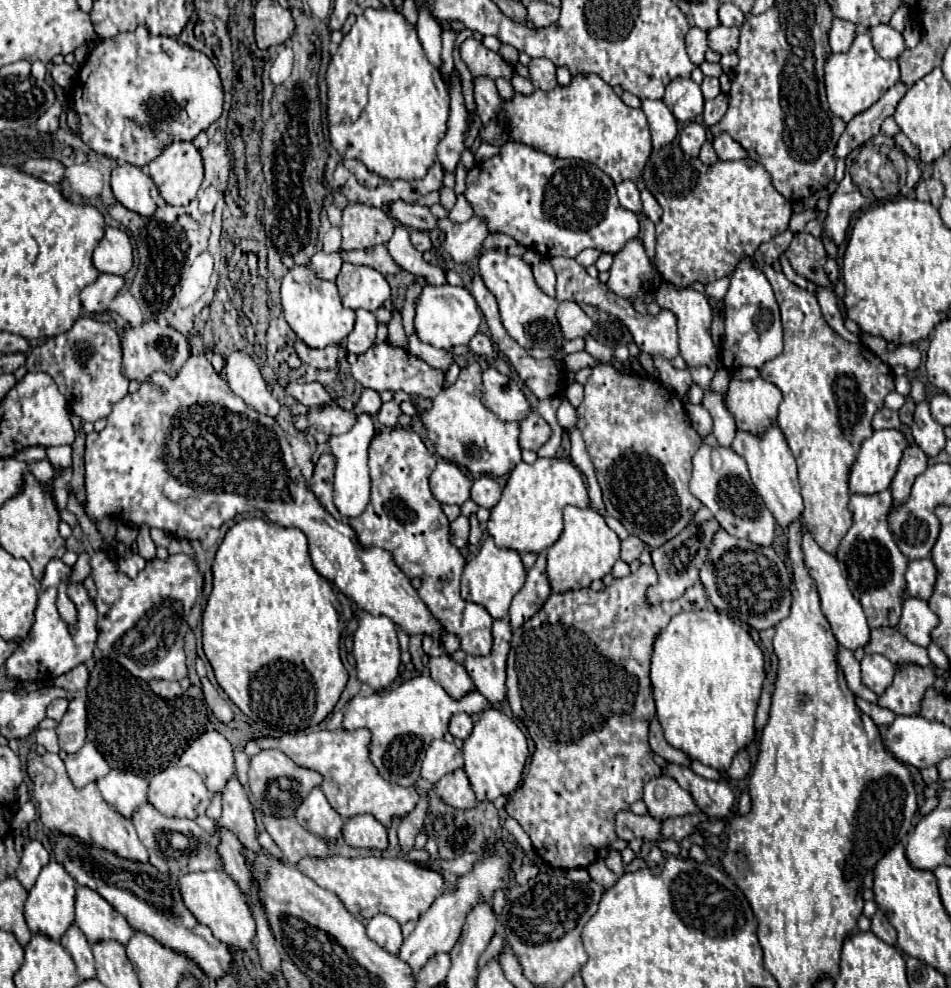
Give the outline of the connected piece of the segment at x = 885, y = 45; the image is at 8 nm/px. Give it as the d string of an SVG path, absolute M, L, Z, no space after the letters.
M876 25L870 29L870 35L876 53L884 59L898 59L898 55L904 51L902 33L892 25Z

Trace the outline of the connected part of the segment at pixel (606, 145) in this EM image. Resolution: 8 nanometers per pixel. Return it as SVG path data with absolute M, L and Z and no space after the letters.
M578 75L568 87L558 85L552 91L538 89L532 97L516 93L510 103L504 101L504 115L512 127L512 141L520 141L562 159L584 159L600 167L614 183L636 181L652 151L642 109L626 107L612 87L598 75Z

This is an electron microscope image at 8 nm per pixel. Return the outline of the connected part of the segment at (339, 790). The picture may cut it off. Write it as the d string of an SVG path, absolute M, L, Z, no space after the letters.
M322 729L304 735L282 735L278 739L264 737L256 739L256 743L260 745L260 749L280 749L296 765L318 771L324 777L320 787L328 803L340 817L350 819L368 813L380 819L384 827L390 827L394 817L404 817L414 809L418 795L414 787L400 787L380 777L380 773L376 771L376 767L372 767L372 761L368 759L368 739L372 739L372 733L364 729L354 729L354 731Z

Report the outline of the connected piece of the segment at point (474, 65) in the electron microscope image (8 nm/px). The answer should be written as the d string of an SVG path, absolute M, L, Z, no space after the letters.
M470 37L462 43L460 55L462 55L462 61L468 65L472 77L484 75L484 77L490 77L492 81L496 81L498 77L512 81L512 77L516 75L516 69L510 63L506 63L498 53L486 49L474 37Z

